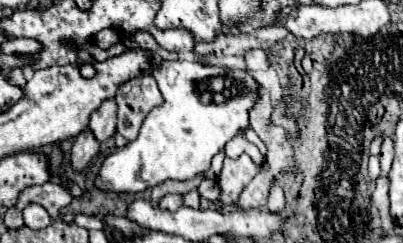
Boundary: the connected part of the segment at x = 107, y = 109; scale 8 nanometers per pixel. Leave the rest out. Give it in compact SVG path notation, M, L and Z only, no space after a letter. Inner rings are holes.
M104 100L102 106L90 116L90 132L98 142L106 142L116 132L116 102Z

